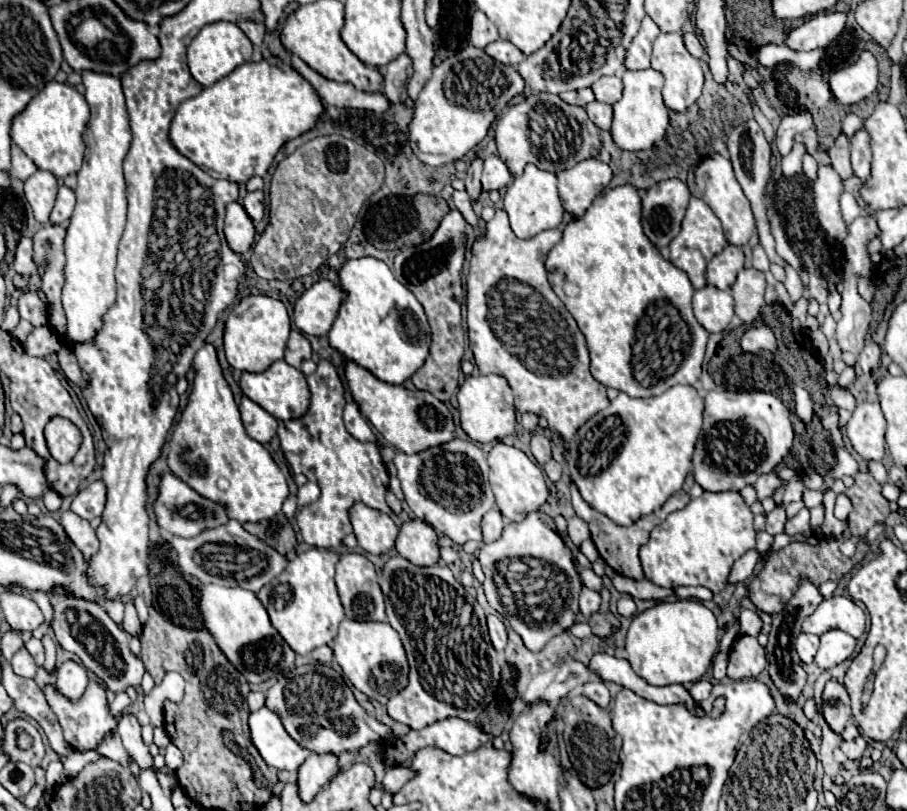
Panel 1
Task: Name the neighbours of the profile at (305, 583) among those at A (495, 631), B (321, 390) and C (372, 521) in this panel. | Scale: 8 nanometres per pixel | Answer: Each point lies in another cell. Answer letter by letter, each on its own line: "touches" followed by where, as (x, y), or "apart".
A: apart
B: touches (323, 548)
C: apart

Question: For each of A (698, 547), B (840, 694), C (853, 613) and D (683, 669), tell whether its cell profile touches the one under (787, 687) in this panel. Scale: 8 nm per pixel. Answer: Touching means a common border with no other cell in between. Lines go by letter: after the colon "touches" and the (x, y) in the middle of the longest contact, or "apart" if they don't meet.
A: apart
B: apart
C: touches (810, 615)
D: apart

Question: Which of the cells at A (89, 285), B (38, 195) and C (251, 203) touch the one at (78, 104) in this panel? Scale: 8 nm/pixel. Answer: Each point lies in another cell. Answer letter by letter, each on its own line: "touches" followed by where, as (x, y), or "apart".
A: touches (88, 107)
B: touches (50, 173)
C: apart

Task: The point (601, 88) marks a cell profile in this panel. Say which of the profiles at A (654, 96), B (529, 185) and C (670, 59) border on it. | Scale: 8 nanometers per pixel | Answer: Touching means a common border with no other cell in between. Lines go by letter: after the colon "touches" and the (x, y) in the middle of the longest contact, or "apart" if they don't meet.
A: touches (622, 91)
B: apart
C: apart

